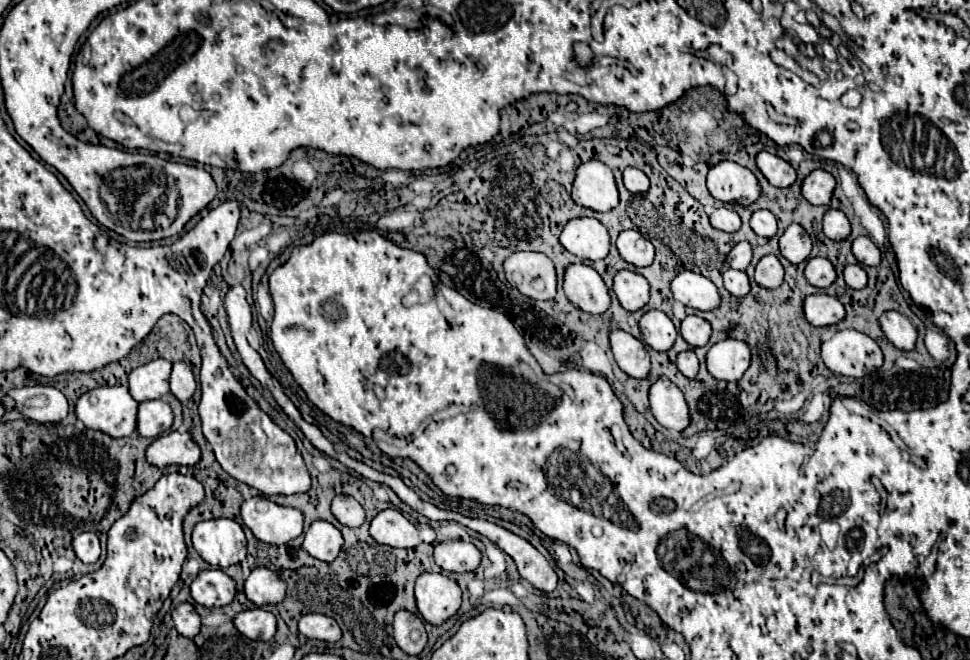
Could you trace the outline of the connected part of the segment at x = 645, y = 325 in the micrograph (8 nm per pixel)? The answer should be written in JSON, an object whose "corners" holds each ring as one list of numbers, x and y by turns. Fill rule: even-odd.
{"corners":[[664,311,644,313,638,325,642,331,642,339,656,351,668,351,678,337,672,319]]}

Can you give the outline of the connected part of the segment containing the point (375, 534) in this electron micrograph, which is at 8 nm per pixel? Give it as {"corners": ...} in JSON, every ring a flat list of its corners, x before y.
{"corners":[[384,509,374,517,370,523,370,535,382,545,402,549,412,549,422,543,418,529,396,509]]}

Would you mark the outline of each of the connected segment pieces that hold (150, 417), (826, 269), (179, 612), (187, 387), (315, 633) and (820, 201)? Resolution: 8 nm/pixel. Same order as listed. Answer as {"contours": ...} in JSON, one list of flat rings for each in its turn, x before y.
{"contours":[[[166,399,144,401,138,409,138,433,144,437,158,437,174,423,172,407]],[[824,257,808,259,804,275,806,275,806,281,818,289,826,289,836,281,836,269]],[[180,603,174,611,172,611,172,621,174,627,180,635,184,637,194,637,200,633,200,615,194,611,194,607,190,603]],[[176,361,172,375,170,375,170,393,174,393,182,403,192,399,196,391,196,377,188,363]],[[316,613,304,615,298,621,298,631,308,639,318,639,326,643,336,643,342,637,342,629,332,617,316,615]],[[824,169,812,171,802,183,802,195,812,205,828,205,836,189,836,179]]]}

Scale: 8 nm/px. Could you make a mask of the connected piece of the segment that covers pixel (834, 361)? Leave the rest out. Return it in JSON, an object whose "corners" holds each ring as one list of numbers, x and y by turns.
{"corners":[[856,329,838,331,830,341,824,341,822,359,832,373,850,379,874,373,884,363,880,345]]}

